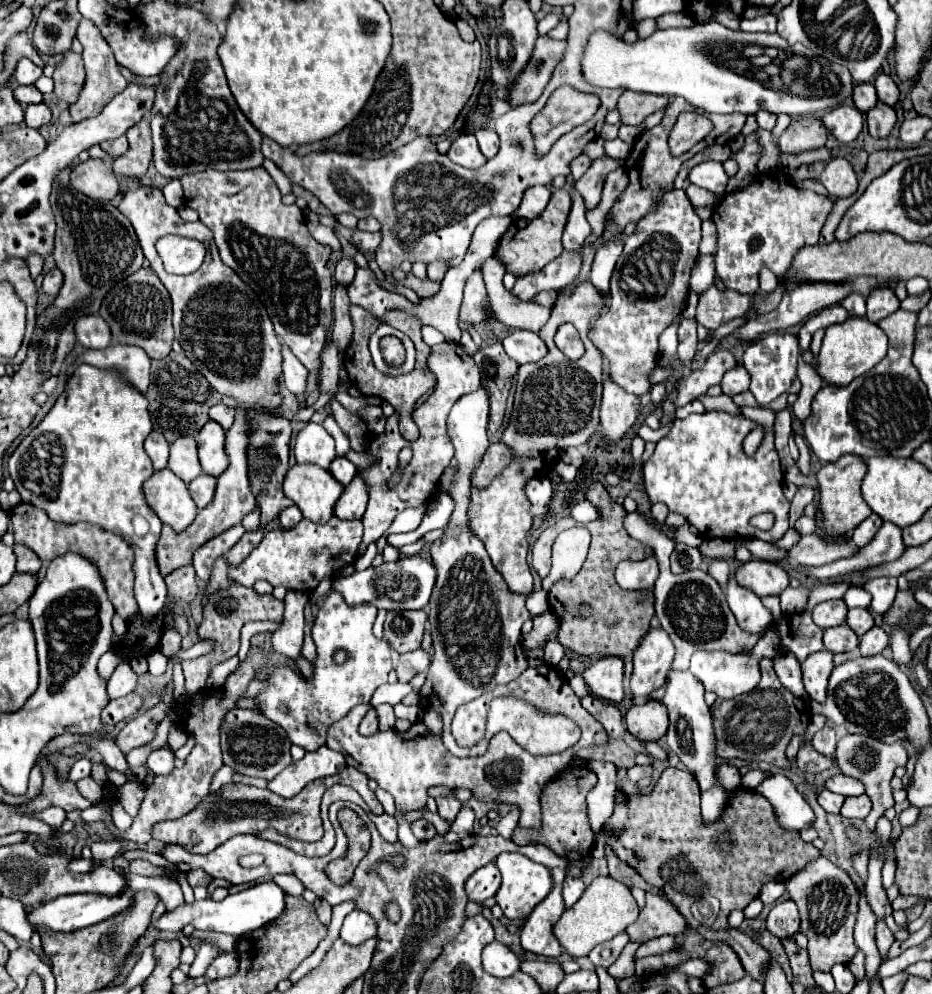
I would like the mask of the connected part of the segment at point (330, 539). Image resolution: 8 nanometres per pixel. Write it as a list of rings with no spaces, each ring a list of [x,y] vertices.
[[[332,516],[326,524],[314,524],[310,520],[300,520],[298,526],[284,530],[270,530],[262,542],[252,550],[252,554],[238,566],[228,568],[228,564],[218,560],[212,570],[212,580],[206,584],[204,594],[226,588],[230,582],[244,586],[254,586],[256,580],[266,580],[272,586],[284,586],[286,590],[312,592],[324,578],[334,578],[348,564],[354,564],[354,554],[362,540],[362,522],[360,520],[340,520]]]

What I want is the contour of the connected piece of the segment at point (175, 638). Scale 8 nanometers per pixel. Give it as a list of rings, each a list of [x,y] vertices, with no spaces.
[[[168,630],[162,636],[164,646],[160,646],[160,652],[164,652],[166,656],[176,656],[180,652],[180,636],[176,634],[176,630]]]

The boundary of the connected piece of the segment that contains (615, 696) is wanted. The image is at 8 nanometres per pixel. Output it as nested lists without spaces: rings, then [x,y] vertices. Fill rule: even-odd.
[[[606,656],[598,658],[590,668],[582,672],[590,692],[596,698],[608,700],[608,702],[620,702],[624,698],[622,690],[622,676],[624,676],[624,664],[622,658]]]

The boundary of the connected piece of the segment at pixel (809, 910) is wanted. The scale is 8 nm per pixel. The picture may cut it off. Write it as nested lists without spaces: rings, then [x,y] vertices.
[[[818,858],[810,862],[804,870],[796,872],[796,876],[786,880],[784,886],[800,910],[800,932],[808,938],[810,966],[814,970],[830,972],[834,964],[850,962],[850,958],[856,954],[852,932],[858,916],[860,890],[852,882],[848,872],[826,858]]]

